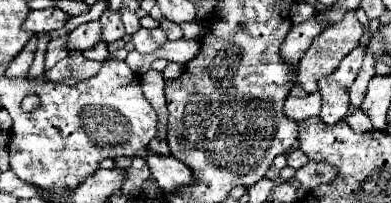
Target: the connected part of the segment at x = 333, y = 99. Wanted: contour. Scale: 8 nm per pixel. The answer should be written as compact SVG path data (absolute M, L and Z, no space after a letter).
M363 46L355 48L331 76L323 76L319 80L319 92L323 96L321 120L325 124L337 124L349 114L349 86L361 68L365 52L367 50Z

